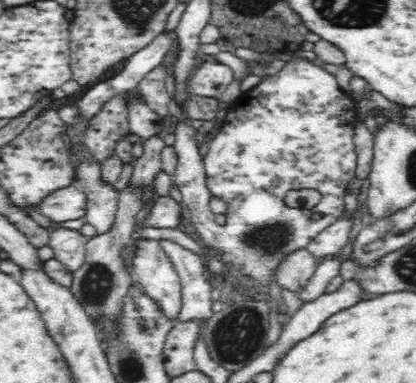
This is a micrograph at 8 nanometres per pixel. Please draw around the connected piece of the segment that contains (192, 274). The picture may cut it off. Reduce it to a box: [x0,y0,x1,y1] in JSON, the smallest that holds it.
[157,239,217,319]

